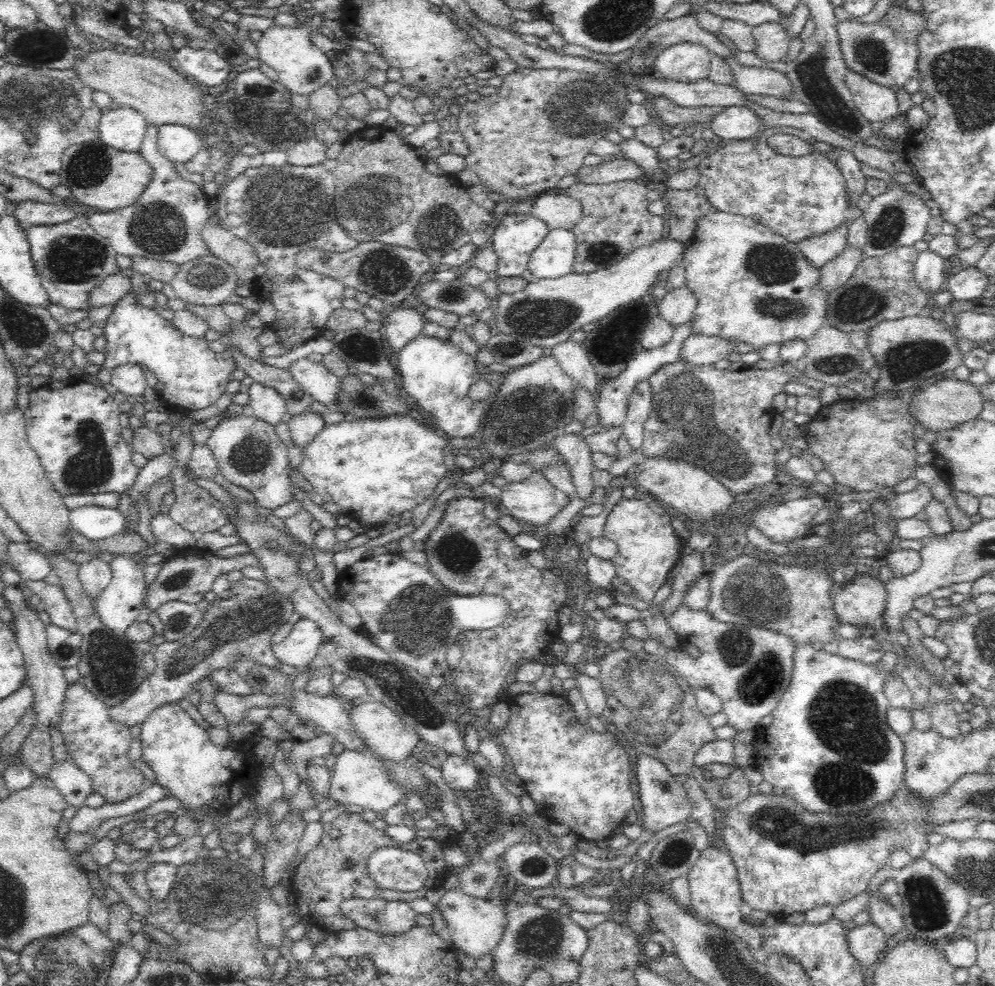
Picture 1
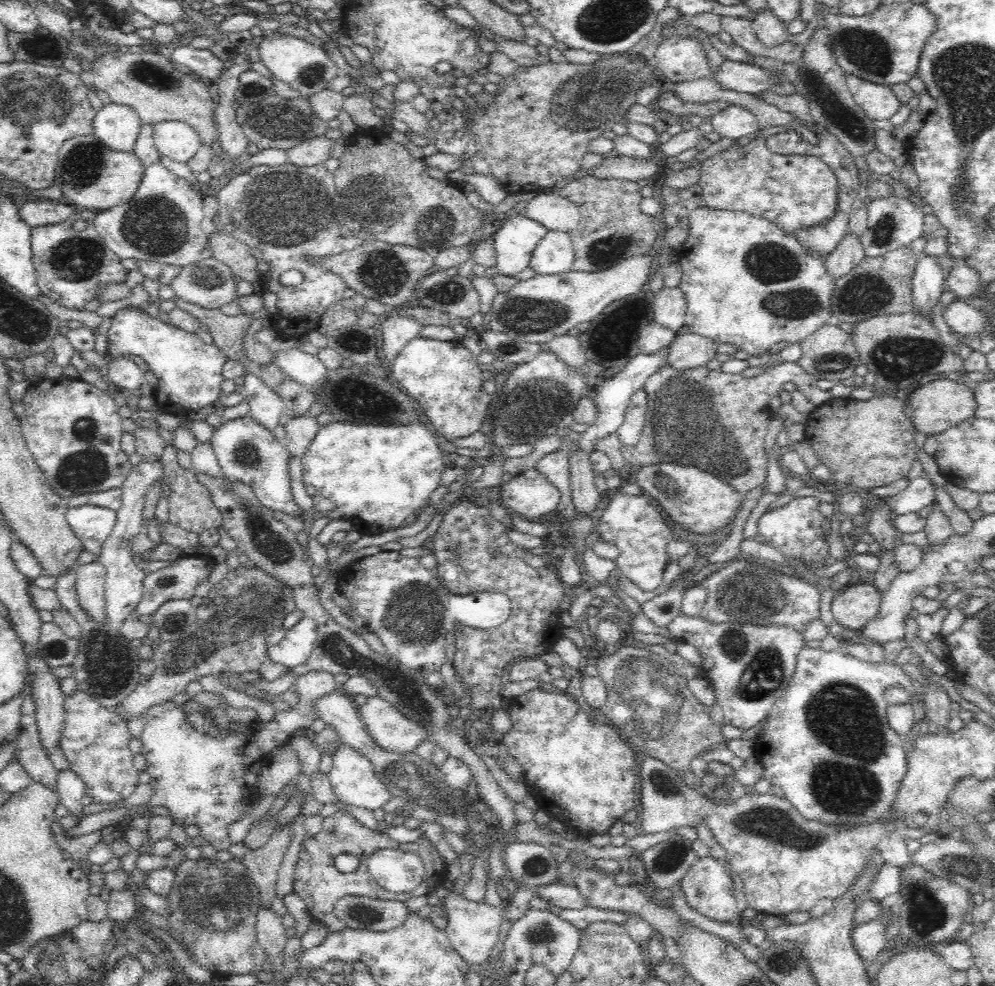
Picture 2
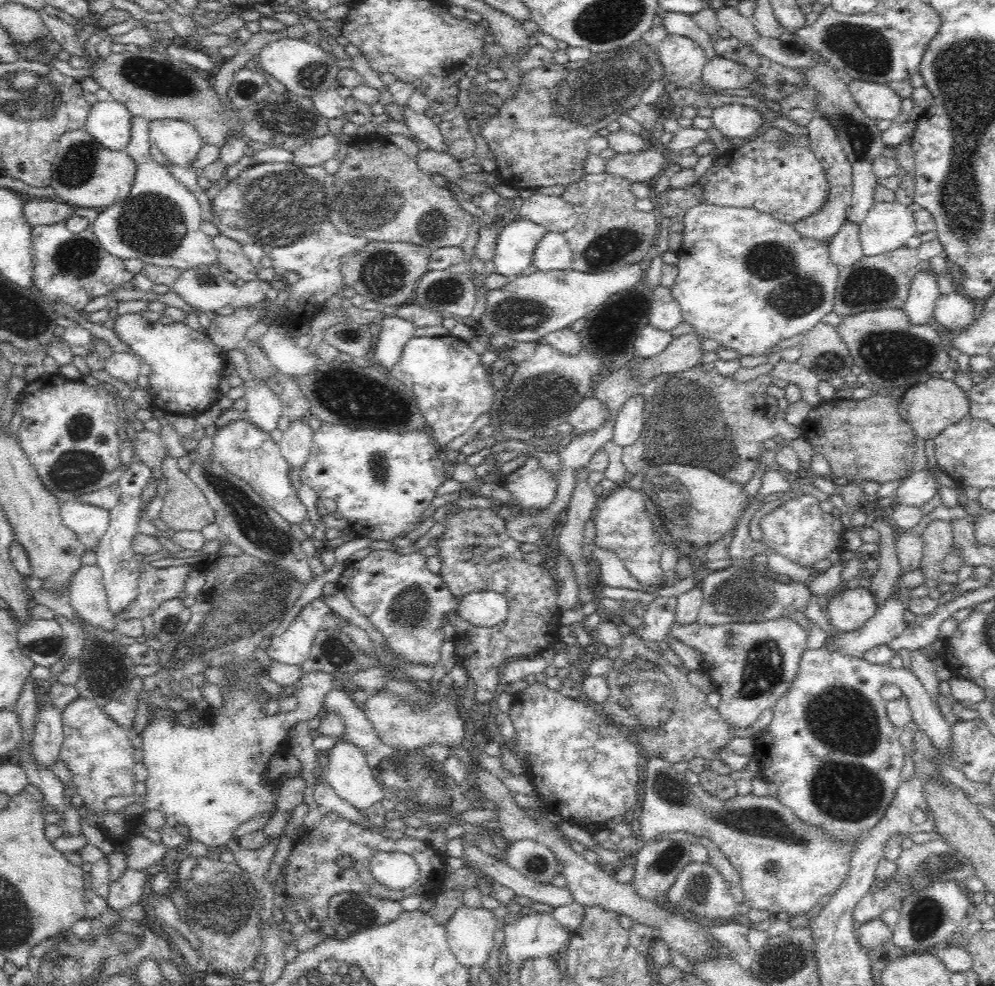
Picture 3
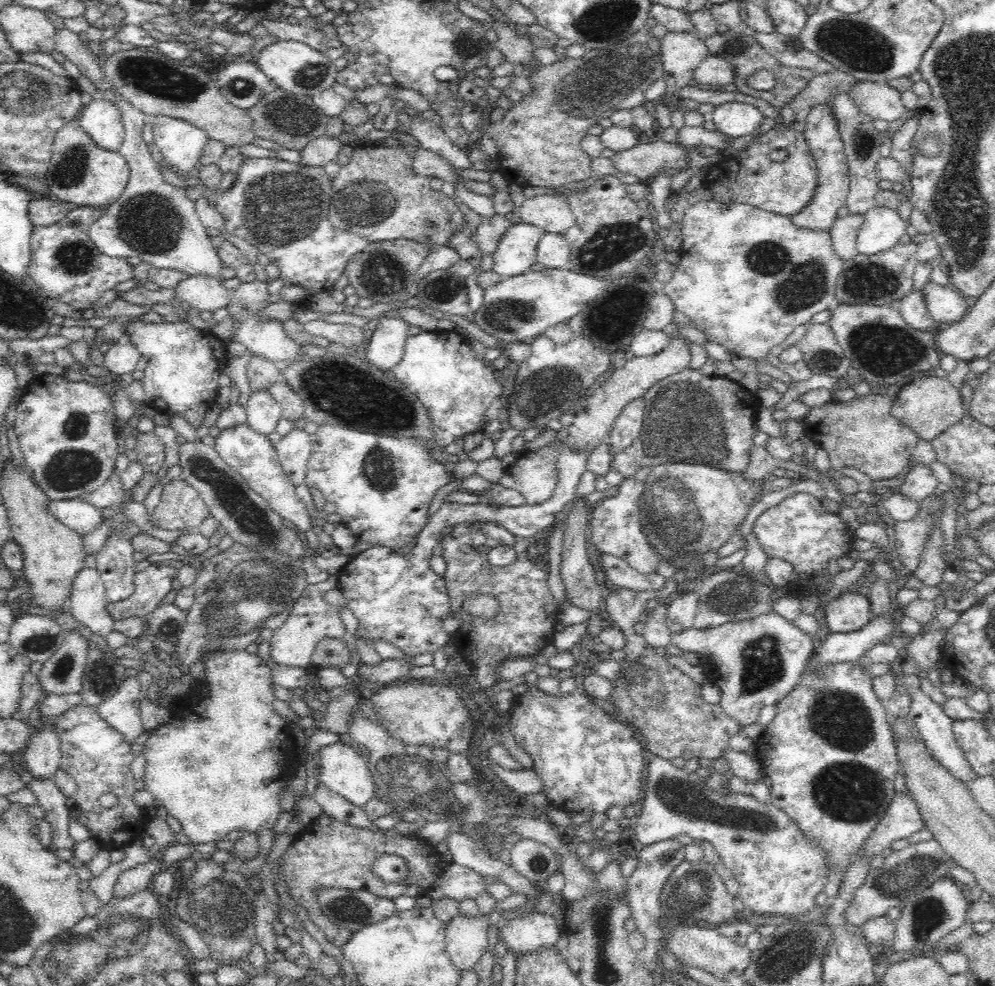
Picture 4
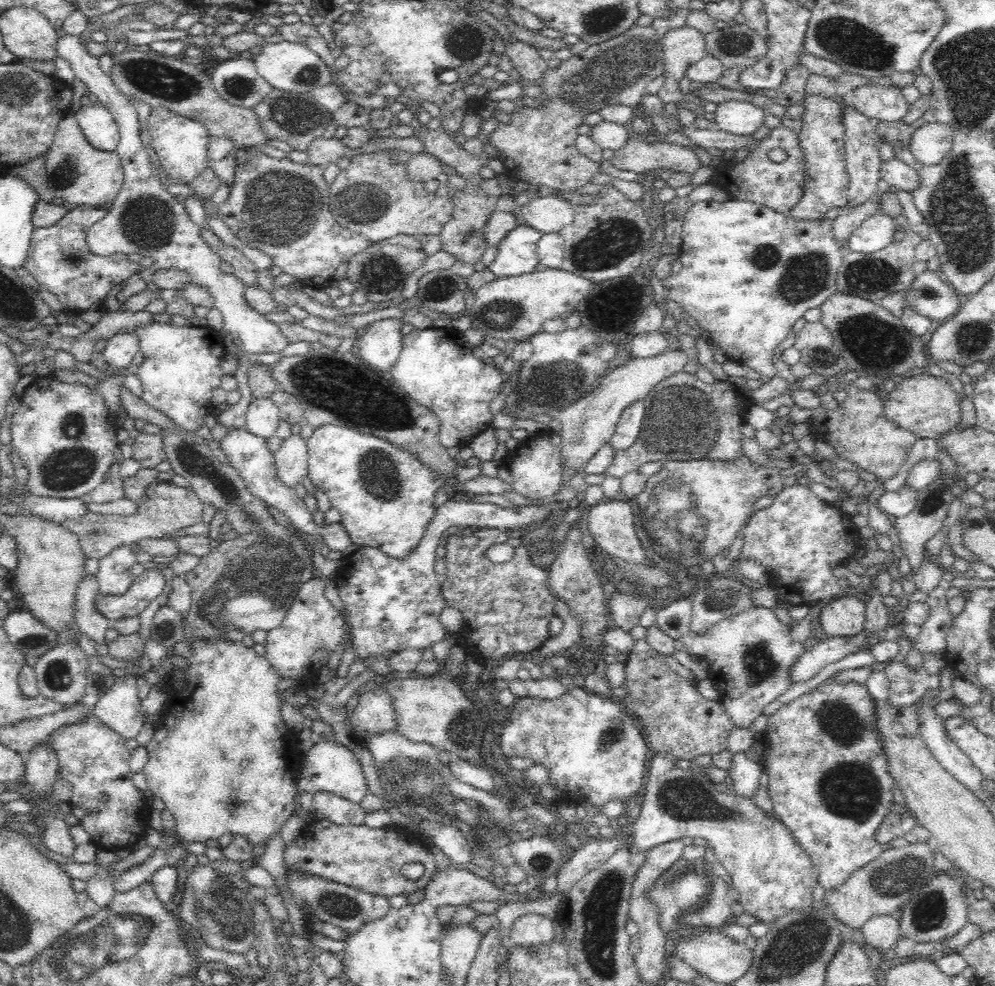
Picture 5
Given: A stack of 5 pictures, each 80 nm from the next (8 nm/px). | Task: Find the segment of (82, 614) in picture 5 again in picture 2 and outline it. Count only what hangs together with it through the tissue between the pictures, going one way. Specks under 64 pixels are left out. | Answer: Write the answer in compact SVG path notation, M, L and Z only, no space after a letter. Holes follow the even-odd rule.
M100 560L76 568L76 592L80 606L94 620L104 621L104 590L108 572Z

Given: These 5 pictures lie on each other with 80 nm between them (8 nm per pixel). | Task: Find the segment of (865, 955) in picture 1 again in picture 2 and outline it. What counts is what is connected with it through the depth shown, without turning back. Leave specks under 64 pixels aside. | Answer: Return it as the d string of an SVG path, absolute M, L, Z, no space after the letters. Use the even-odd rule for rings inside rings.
M878 919L855 925L852 931L852 945L856 953L869 964L876 962L878 954L883 952L887 939L886 929Z

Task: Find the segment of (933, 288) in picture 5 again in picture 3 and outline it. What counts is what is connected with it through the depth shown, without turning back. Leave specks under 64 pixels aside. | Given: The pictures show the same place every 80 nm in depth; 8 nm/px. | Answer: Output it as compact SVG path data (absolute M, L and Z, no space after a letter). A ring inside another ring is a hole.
M957 291L949 296L941 294L933 316L952 332L971 327L977 319L973 302L965 294Z

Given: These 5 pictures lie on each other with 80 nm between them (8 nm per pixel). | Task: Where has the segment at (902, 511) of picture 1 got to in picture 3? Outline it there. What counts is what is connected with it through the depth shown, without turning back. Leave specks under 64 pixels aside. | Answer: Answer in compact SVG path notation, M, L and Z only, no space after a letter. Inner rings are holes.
M922 469L911 472L908 478L902 480L896 489L892 508L920 509L937 494L936 480Z

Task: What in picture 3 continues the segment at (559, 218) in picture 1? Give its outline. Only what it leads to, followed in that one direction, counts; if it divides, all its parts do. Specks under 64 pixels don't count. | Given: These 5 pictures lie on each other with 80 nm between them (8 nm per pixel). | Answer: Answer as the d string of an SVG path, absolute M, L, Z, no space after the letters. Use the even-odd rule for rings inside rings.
M535 192L517 211L518 216L543 226L547 232L565 233L574 230L578 215L574 207L560 195L544 195Z

